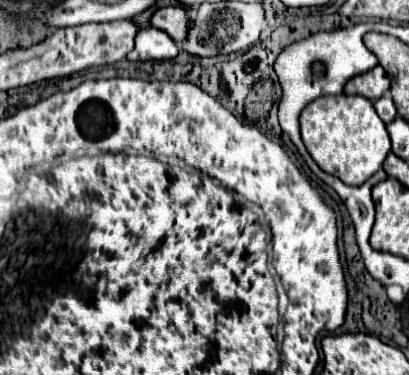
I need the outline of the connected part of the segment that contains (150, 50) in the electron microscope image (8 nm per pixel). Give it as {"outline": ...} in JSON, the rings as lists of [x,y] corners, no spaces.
{"outline":[[[144,27],[134,39],[134,49],[126,55],[128,61],[148,61],[148,59],[174,59],[178,55],[176,43],[156,27]]]}

